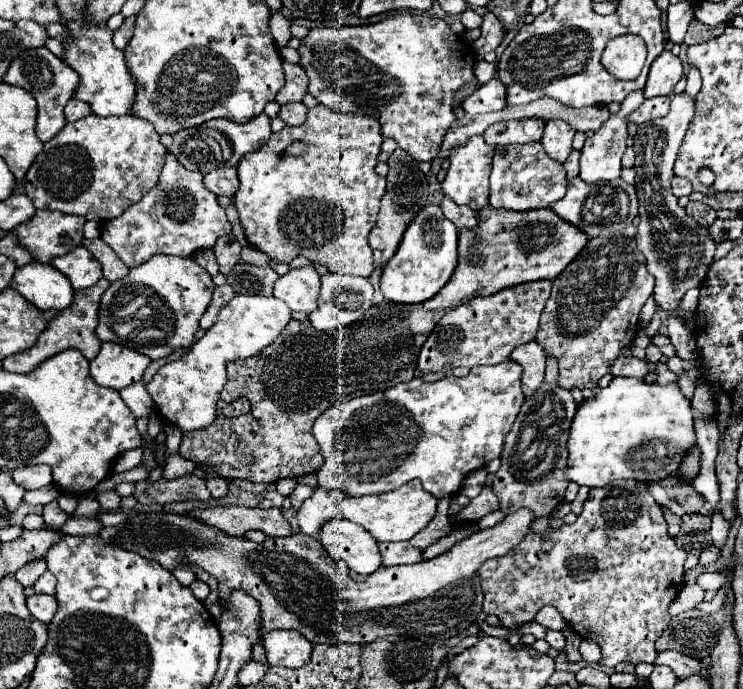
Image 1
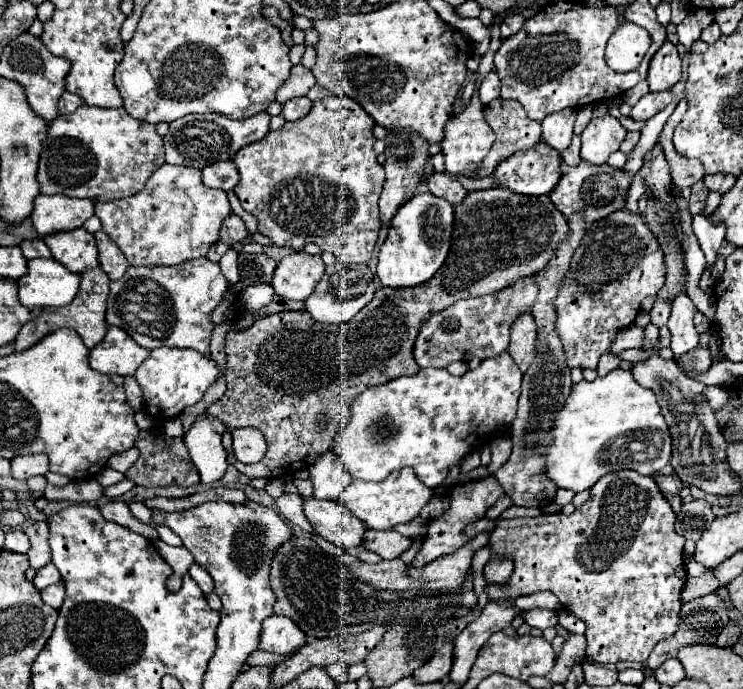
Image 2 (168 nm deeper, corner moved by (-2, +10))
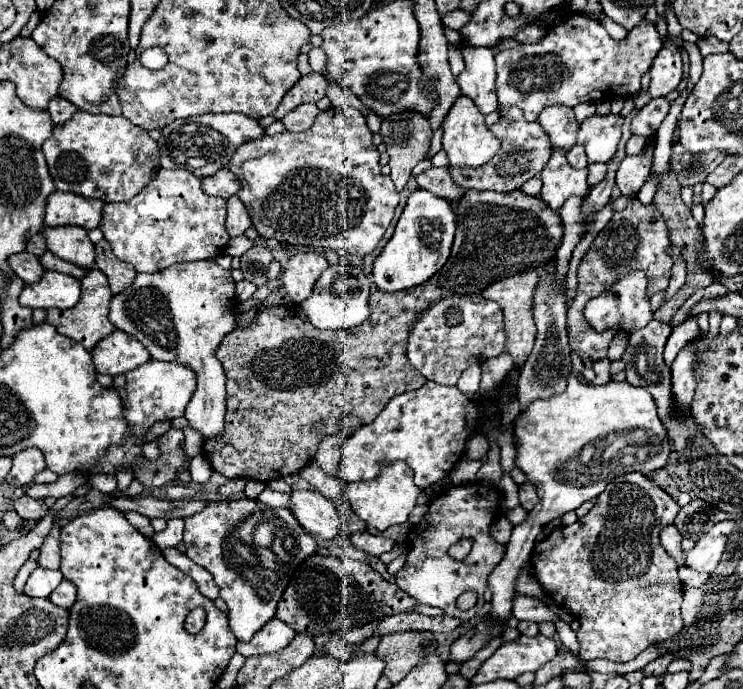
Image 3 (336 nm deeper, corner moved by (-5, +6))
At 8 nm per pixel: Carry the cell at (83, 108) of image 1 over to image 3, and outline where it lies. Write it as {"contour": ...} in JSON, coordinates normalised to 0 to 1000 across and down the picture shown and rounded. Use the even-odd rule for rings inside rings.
{"contour":[[[77,139],[77,142],[71,142],[71,145],[66,148],[63,163],[69,165],[71,180],[85,180],[85,177],[90,177],[90,174],[104,163],[104,157],[101,157],[101,151],[96,151],[93,145]]]}

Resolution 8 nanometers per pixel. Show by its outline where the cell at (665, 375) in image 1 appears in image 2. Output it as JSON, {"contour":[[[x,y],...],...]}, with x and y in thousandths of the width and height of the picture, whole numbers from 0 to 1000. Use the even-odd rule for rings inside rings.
{"contour":[[[937,502],[931,511],[921,514],[915,520],[915,534],[918,537],[937,537],[937,540],[950,540],[958,528],[958,517],[956,517],[956,508],[953,502]]]}

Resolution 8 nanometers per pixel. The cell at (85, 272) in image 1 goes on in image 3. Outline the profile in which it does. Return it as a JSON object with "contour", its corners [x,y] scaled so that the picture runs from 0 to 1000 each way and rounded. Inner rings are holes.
{"contour":[[[79,328],[61,331],[58,343],[63,348],[63,363],[69,363],[74,372],[117,392],[128,383],[128,360],[117,343],[117,334],[101,328]]]}

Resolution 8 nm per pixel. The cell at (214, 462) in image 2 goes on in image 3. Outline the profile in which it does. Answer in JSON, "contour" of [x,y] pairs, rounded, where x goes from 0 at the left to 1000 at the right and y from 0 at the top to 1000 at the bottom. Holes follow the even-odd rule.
{"contour":[[[287,374],[233,383],[230,389],[209,398],[184,398],[171,421],[149,433],[147,464],[155,470],[155,476],[184,491],[209,522],[233,522],[262,534],[265,566],[257,583],[252,586],[249,607],[254,610],[257,621],[273,630],[276,639],[297,633],[303,621],[303,540],[289,517],[289,508],[297,499],[297,493],[316,476],[316,459],[319,459],[316,444],[319,433],[316,433],[316,409],[311,403],[311,395],[297,389]]]}

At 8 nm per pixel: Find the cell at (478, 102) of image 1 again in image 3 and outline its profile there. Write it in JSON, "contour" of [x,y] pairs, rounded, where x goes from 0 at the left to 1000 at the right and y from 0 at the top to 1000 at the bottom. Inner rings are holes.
{"contour":[[[661,70],[620,71],[626,84],[626,102],[615,110],[615,122],[623,139],[631,139],[650,165],[672,157],[666,136],[666,87]]]}

